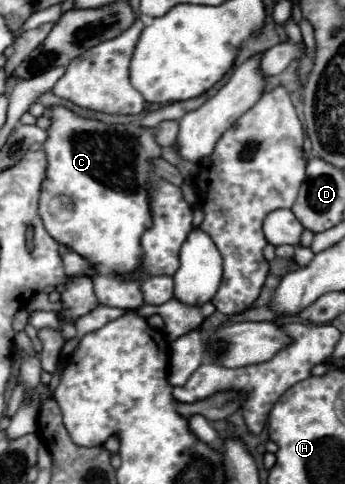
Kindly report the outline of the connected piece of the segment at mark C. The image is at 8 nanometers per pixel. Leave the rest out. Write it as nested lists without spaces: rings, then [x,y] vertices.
[[[52,107],[50,115],[52,125],[44,143],[48,171],[40,193],[44,227],[58,243],[84,255],[98,269],[92,279],[100,305],[136,309],[142,305],[140,283],[116,275],[140,273],[140,237],[152,223],[144,185],[152,173],[150,159],[160,157],[160,147],[148,129],[120,125],[118,151],[118,127],[76,117],[64,107]]]

